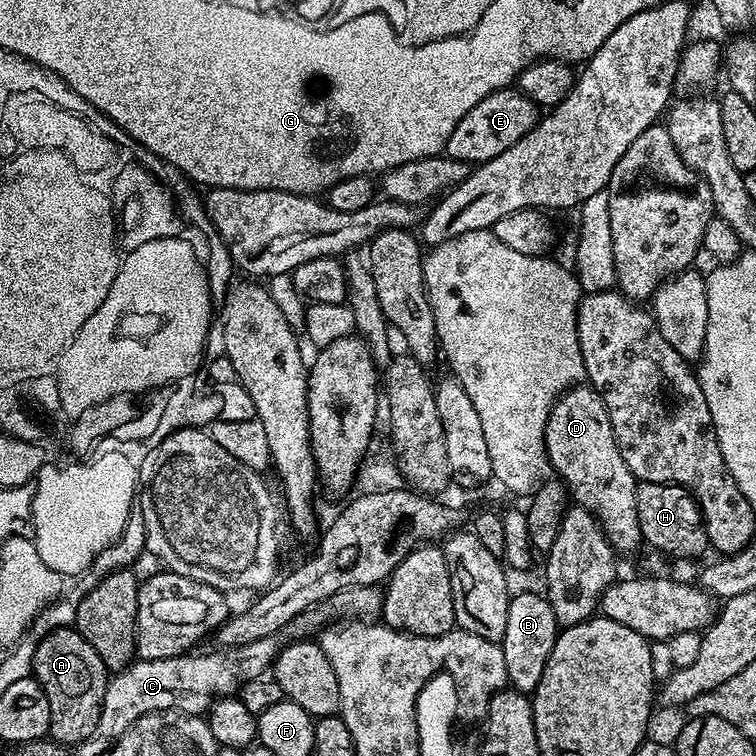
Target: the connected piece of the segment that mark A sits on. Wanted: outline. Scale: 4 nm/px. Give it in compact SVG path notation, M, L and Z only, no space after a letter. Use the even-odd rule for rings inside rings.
M75 627L59 628L34 650L32 676L41 684L50 702L50 726L47 735L57 743L75 746L86 742L98 730L98 718L102 714L102 702L106 698L106 686L110 679L108 667L98 658L94 646L82 638Z

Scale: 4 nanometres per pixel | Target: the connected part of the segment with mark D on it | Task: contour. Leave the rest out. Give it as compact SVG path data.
M573 386L562 392L554 402L546 422L544 435L544 453L552 464L552 471L566 485L571 499L579 507L591 512L592 517L600 523L606 534L612 551L617 554L632 552L641 547L644 535L638 526L638 506L636 505L636 485L634 474L630 474L630 466L622 459L622 450L618 450L618 442L614 438L614 426L610 426L610 414L606 414L606 402L590 386Z

